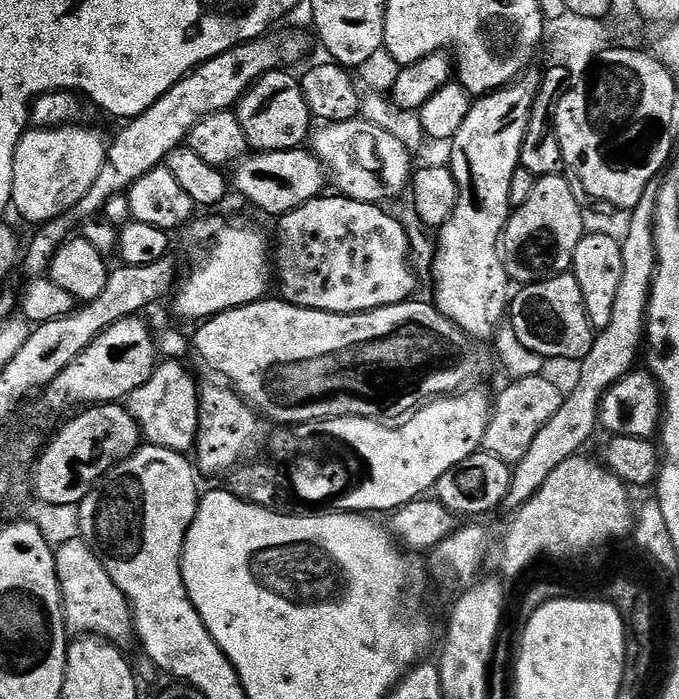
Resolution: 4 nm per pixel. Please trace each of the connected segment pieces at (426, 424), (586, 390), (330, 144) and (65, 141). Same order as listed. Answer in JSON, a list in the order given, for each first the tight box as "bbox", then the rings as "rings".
[{"bbox":[307,386,492,514],"rings":[[[472,386],[451,396],[438,396],[428,401],[395,426],[361,416],[343,416],[320,421],[311,429],[307,439],[318,445],[331,440],[348,447],[367,470],[364,488],[349,500],[341,501],[338,512],[391,514],[404,504],[431,493],[446,470],[458,466],[458,462],[470,458],[470,454],[481,451],[492,406],[490,396],[488,400],[480,386]]]},{"bbox":[503,202,657,510],"rings":[[[645,202],[639,204],[637,208],[631,209],[629,216],[632,217],[628,220],[628,237],[623,237],[622,240],[622,282],[618,285],[618,294],[614,298],[614,310],[610,313],[610,323],[595,333],[592,345],[590,346],[590,354],[586,354],[584,359],[579,361],[580,381],[577,382],[576,389],[572,393],[569,391],[565,395],[558,414],[554,414],[554,418],[550,418],[550,422],[546,422],[546,426],[542,426],[542,430],[538,430],[538,438],[534,438],[534,442],[530,442],[530,450],[526,450],[526,458],[519,460],[512,468],[510,490],[503,502],[505,509],[515,510],[521,508],[527,500],[534,498],[534,494],[538,494],[538,490],[542,490],[546,478],[550,478],[550,474],[554,470],[558,470],[558,466],[562,466],[562,462],[566,462],[583,449],[580,447],[595,432],[598,432],[602,398],[610,390],[610,386],[617,384],[623,376],[637,367],[636,359],[639,356],[641,359],[642,345],[646,340],[648,300],[652,296],[652,279],[656,276],[657,266],[655,203]]]},{"bbox":[310,118,414,204],"rings":[[[363,118],[317,127],[311,133],[310,148],[324,165],[331,183],[333,180],[336,184],[335,189],[354,201],[384,204],[403,190],[405,193],[414,172],[413,153],[406,145],[398,142],[394,134],[382,130],[382,126]]]},{"bbox":[11,123,106,226],"rings":[[[75,123],[63,128],[32,128],[25,131],[12,159],[11,207],[32,226],[47,224],[65,215],[94,186],[106,151],[103,140],[92,128],[76,128]]]}]

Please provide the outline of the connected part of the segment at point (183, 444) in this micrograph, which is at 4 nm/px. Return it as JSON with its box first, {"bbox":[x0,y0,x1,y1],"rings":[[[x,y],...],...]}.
{"bbox":[126,358,200,454],"rings":[[[176,358],[157,363],[156,371],[147,382],[128,395],[126,407],[134,422],[138,422],[140,435],[148,444],[188,454],[196,446],[200,394],[198,384],[192,381],[191,374],[180,364],[183,363]]]}

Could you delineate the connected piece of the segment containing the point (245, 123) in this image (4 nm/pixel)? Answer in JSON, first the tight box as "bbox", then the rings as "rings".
{"bbox":[235,71,314,152],"rings":[[[284,71],[267,72],[261,76],[235,105],[242,134],[246,134],[249,149],[256,152],[289,152],[291,148],[301,147],[313,131],[314,117],[303,97],[300,80]]]}

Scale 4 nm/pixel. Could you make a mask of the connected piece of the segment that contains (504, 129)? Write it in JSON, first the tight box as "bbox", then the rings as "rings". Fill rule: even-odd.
{"bbox":[431,67,541,342],"rings":[[[529,67],[505,88],[490,92],[475,101],[466,114],[458,134],[450,142],[452,176],[456,179],[458,198],[454,214],[438,230],[440,236],[434,240],[434,255],[431,257],[432,276],[436,279],[434,303],[446,318],[450,318],[467,336],[477,342],[491,341],[510,308],[510,281],[502,266],[500,238],[508,225],[508,217],[513,211],[510,202],[510,182],[516,169],[520,167],[520,147],[526,138],[526,126],[530,122],[530,110],[534,106],[536,91],[540,88],[541,69]]]}

